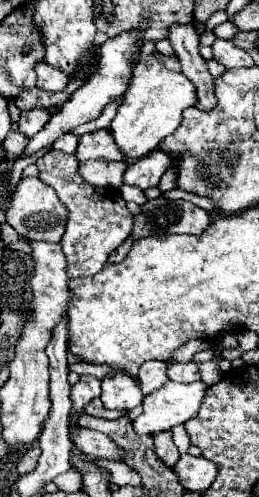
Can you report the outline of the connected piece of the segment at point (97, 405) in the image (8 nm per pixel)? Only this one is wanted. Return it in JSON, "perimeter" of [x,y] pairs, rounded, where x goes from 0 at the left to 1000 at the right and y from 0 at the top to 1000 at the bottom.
{"perimeter":[[[367,801],[359,809],[344,809],[328,817],[328,829],[351,837],[382,837],[382,841],[459,841],[459,837],[490,837],[490,825],[405,825],[405,817],[390,813],[382,801]]]}

